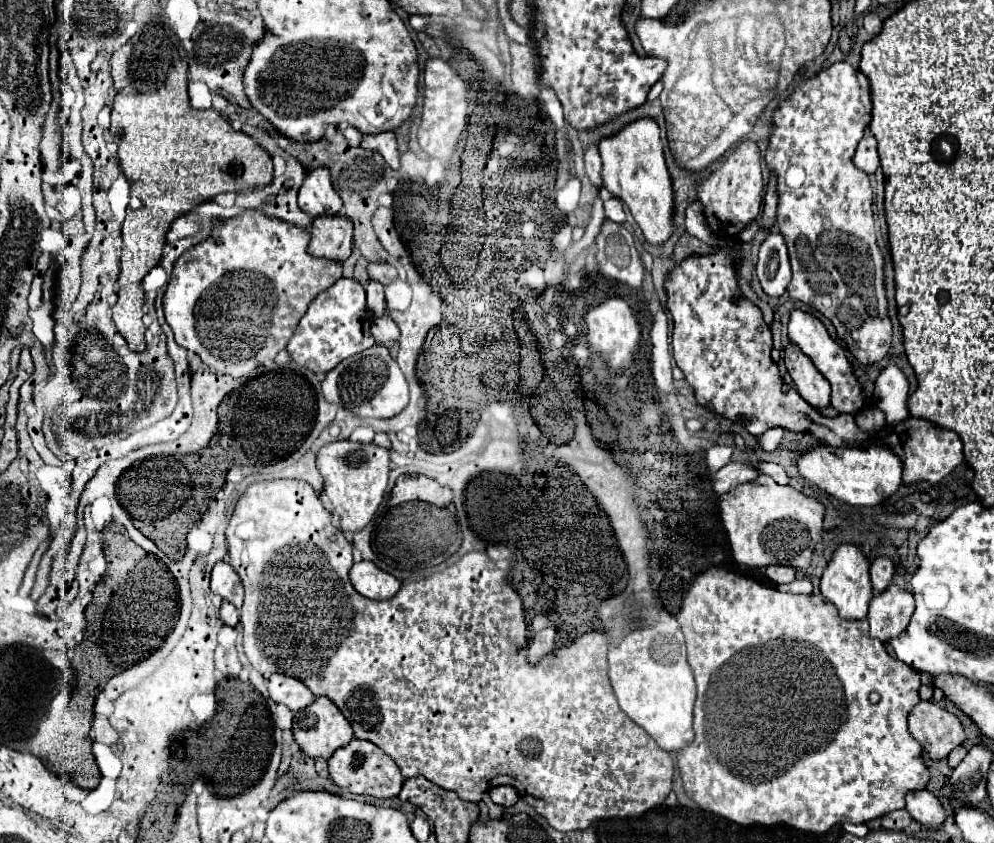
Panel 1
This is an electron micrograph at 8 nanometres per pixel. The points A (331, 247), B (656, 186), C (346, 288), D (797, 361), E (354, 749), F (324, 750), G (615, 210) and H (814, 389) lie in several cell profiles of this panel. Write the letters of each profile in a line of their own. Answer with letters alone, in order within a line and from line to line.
A
B
C
D H
E
F
G

